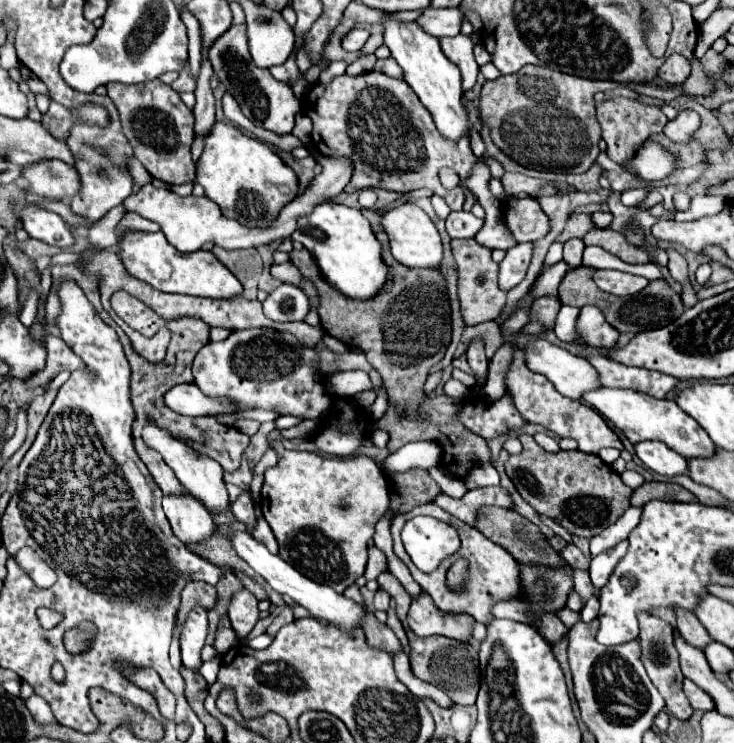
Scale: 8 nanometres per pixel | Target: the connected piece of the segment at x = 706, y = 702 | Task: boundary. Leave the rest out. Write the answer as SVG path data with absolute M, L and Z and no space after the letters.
M684 681L684 693L690 701L690 705L694 709L702 709L702 711L712 711L712 699L708 699L708 695L704 695L704 691L700 691L692 681Z

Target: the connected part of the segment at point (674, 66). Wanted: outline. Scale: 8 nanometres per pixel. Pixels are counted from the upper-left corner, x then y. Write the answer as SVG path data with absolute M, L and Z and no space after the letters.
M670 55L662 67L658 69L658 75L666 81L666 83L672 83L672 85L680 85L688 75L688 59L684 59L682 55Z

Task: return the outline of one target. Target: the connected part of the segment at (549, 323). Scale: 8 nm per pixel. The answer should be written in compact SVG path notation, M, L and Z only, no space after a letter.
M544 295L538 297L536 303L532 305L532 313L530 313L530 321L538 321L544 325L544 331L548 331L548 327L554 327L554 319L556 319L556 311L560 311L560 301L554 295Z

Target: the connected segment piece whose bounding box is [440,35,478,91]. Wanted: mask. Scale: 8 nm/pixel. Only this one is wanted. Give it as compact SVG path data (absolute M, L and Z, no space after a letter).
M464 35L444 37L444 39L440 39L440 47L442 47L444 55L460 67L460 71L462 71L462 89L464 91L472 89L474 83L476 83L476 75L478 75L478 63L474 61L474 55L472 55L474 43L470 41L470 37L464 37Z

